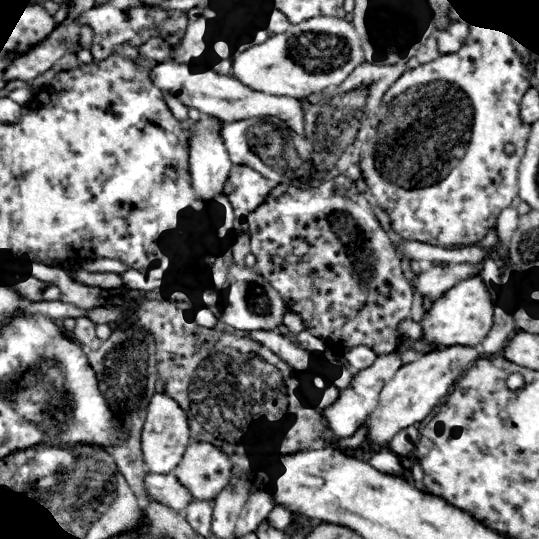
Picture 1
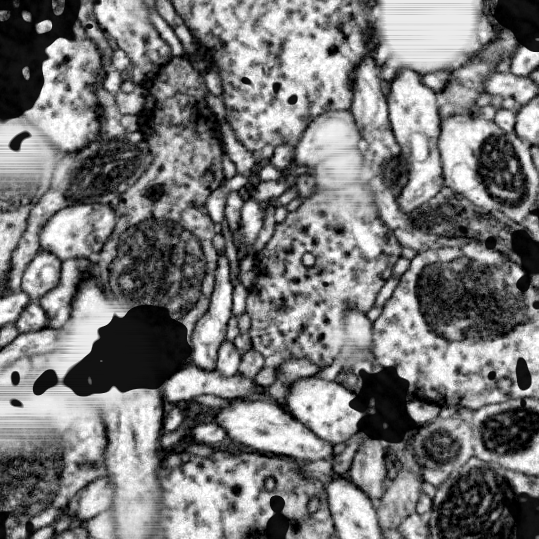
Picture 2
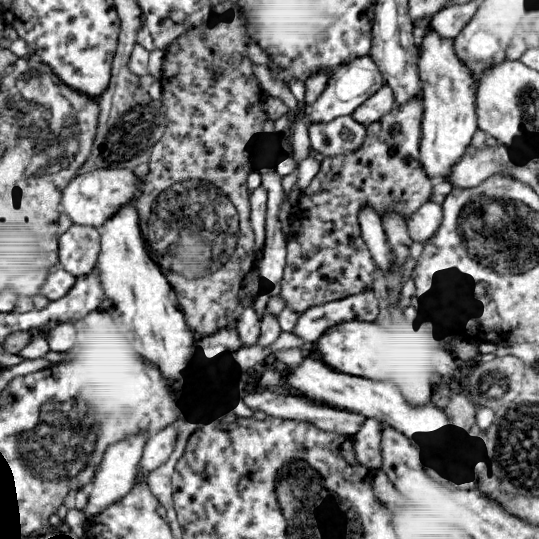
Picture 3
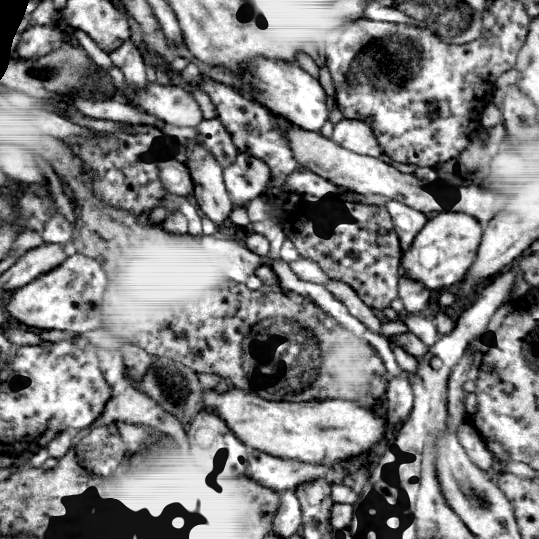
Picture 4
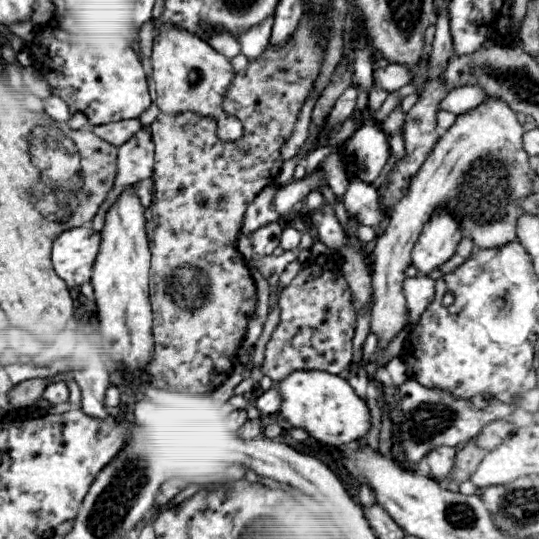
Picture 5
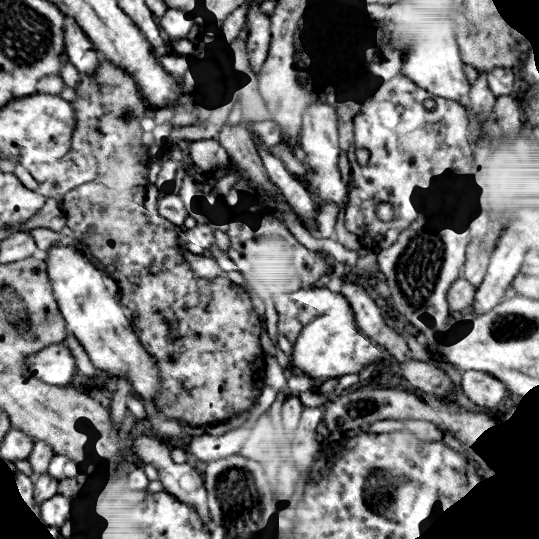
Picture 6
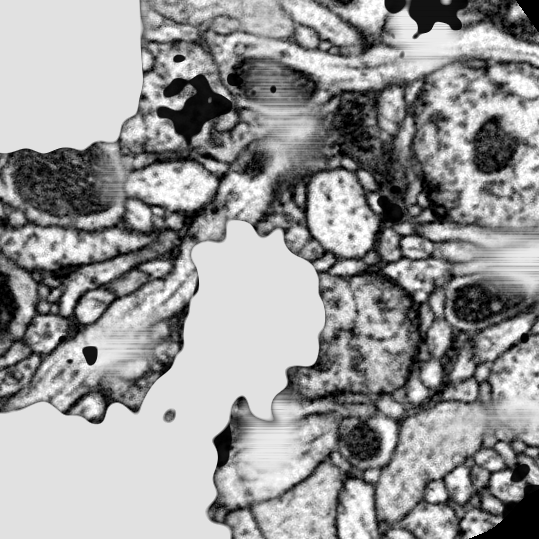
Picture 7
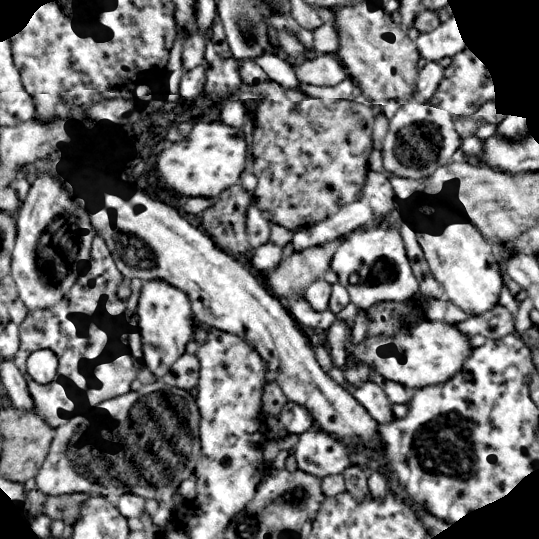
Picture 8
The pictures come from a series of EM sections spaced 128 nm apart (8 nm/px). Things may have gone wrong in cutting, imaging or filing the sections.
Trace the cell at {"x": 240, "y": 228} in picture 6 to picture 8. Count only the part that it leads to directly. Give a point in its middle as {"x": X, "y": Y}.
{"x": 223, "y": 221}

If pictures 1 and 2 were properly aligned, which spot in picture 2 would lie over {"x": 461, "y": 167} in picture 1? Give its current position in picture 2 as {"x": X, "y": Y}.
{"x": 468, "y": 349}

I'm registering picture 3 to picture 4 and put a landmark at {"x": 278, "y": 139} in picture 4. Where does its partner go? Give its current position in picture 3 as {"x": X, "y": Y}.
{"x": 395, "y": 154}

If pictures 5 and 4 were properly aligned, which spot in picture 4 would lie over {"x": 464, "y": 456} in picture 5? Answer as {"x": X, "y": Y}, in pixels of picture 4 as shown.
{"x": 522, "y": 140}

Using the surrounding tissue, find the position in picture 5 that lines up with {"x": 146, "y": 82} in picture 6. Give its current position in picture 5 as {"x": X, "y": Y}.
{"x": 316, "y": 111}

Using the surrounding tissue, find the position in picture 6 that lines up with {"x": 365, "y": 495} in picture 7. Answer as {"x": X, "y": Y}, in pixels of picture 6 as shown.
{"x": 43, "y": 376}

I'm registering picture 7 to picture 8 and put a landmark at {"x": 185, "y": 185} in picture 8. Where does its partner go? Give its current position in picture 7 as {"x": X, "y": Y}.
{"x": 322, "y": 206}

